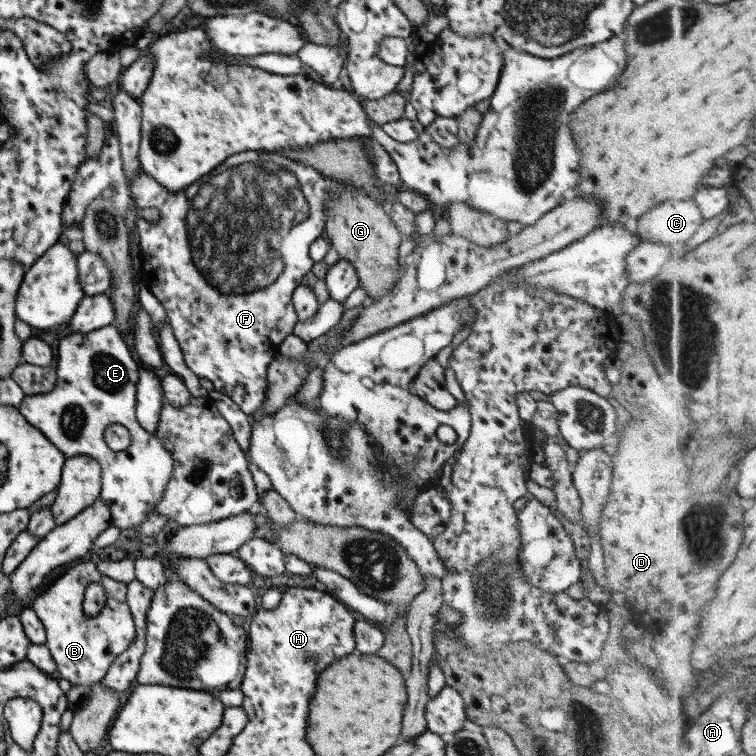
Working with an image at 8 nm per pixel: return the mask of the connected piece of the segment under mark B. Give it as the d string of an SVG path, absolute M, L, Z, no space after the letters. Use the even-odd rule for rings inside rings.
M87 561L60 574L41 594L35 596L32 609L44 626L44 645L56 664L56 678L63 678L72 685L93 684L102 680L113 659L125 651L135 635L125 594L125 583L103 575L93 562ZM89 581L101 583L107 593L107 600L97 616L85 616L82 610L83 593Z

